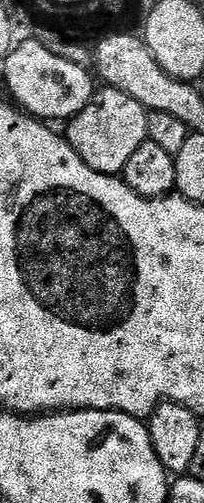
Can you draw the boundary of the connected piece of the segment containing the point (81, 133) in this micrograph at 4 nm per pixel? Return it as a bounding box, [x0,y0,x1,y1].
[67,86,150,175]

